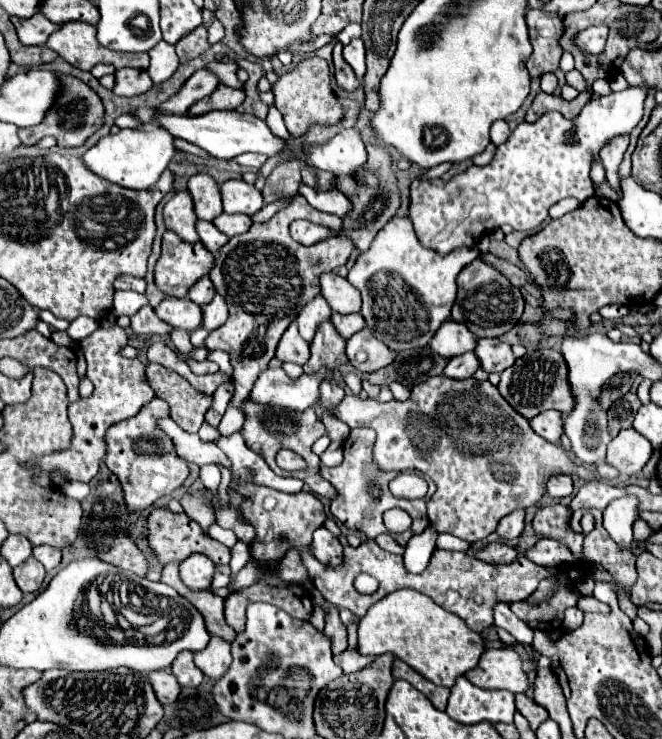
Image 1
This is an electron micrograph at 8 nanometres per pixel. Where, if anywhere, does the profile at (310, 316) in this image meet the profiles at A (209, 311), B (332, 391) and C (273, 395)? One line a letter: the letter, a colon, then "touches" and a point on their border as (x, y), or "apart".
A: apart
B: apart
C: apart

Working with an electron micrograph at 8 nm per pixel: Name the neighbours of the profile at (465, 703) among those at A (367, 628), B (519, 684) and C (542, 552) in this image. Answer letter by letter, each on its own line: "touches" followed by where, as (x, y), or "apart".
A: touches (456, 678)
B: touches (487, 688)
C: apart

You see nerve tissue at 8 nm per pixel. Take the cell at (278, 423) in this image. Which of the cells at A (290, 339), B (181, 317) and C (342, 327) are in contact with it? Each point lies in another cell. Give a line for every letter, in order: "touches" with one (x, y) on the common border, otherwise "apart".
A: apart
B: apart
C: apart

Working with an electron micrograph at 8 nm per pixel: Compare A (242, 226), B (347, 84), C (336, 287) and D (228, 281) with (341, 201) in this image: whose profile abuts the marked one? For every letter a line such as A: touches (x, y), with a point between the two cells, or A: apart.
A: apart
B: apart
C: apart
D: touches (327, 212)

